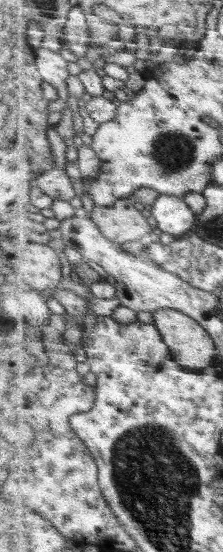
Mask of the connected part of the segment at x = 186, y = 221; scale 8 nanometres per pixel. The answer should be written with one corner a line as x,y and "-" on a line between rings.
162,194
159,200
152,205
152,220
165,233
175,239
195,228
198,214
181,197
172,194

